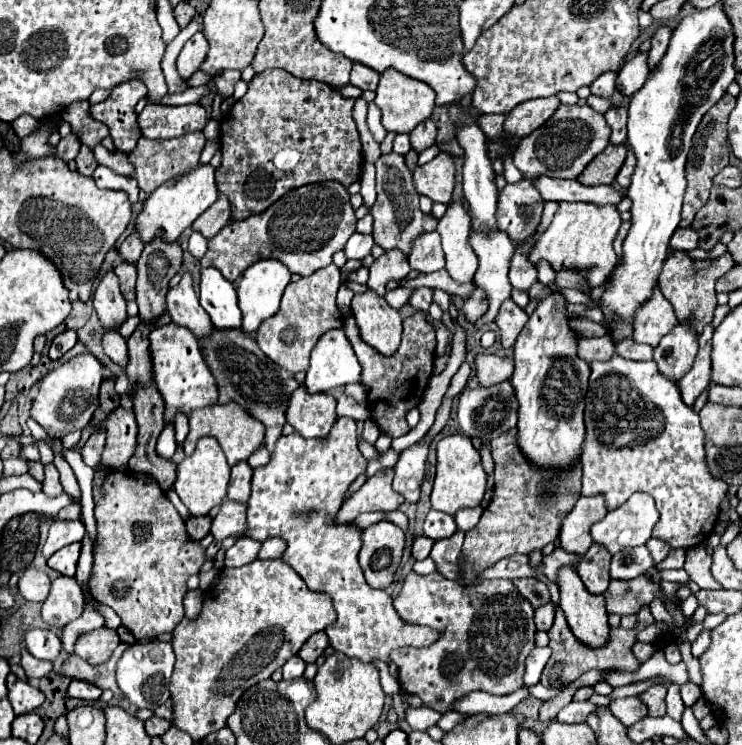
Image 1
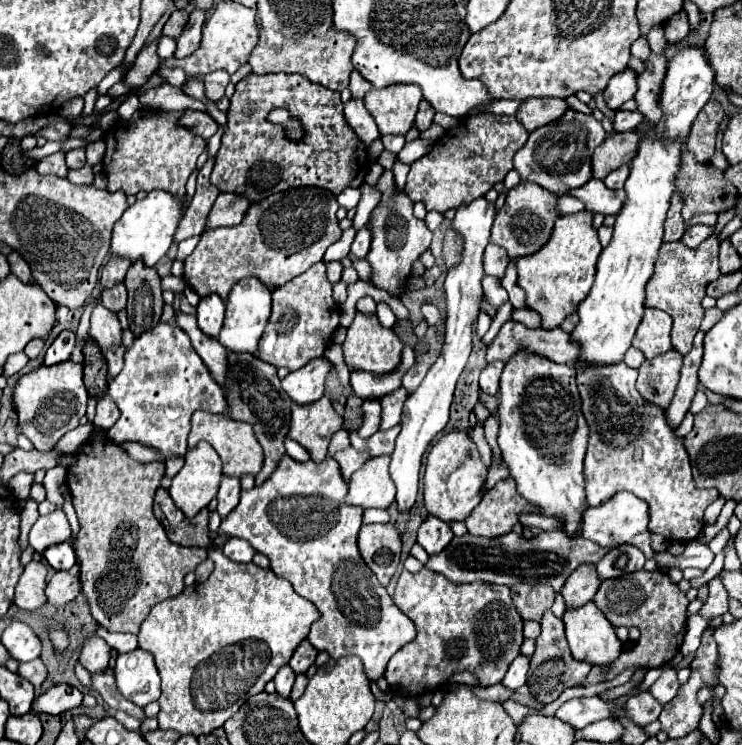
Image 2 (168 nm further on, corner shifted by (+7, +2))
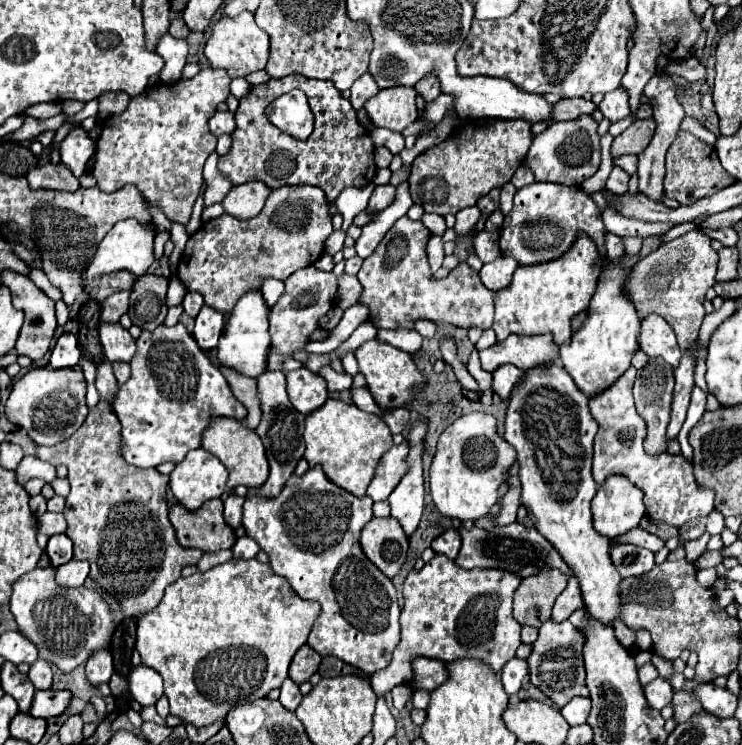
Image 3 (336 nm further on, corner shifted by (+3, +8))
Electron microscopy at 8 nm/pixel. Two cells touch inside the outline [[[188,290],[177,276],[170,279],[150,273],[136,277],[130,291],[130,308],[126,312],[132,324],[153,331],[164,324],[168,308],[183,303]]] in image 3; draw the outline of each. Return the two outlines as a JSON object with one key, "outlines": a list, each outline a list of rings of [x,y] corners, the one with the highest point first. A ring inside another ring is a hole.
{"outlines":[[[[145,273],[136,277],[130,291],[130,308],[126,312],[132,324],[144,331],[153,331],[164,324],[168,286],[169,279],[162,275]]],[[[177,276],[169,279],[169,286],[167,289],[165,302],[168,308],[178,306],[180,303],[183,303],[183,298],[185,298],[184,296],[187,294],[186,292],[188,292],[188,290]]]]}

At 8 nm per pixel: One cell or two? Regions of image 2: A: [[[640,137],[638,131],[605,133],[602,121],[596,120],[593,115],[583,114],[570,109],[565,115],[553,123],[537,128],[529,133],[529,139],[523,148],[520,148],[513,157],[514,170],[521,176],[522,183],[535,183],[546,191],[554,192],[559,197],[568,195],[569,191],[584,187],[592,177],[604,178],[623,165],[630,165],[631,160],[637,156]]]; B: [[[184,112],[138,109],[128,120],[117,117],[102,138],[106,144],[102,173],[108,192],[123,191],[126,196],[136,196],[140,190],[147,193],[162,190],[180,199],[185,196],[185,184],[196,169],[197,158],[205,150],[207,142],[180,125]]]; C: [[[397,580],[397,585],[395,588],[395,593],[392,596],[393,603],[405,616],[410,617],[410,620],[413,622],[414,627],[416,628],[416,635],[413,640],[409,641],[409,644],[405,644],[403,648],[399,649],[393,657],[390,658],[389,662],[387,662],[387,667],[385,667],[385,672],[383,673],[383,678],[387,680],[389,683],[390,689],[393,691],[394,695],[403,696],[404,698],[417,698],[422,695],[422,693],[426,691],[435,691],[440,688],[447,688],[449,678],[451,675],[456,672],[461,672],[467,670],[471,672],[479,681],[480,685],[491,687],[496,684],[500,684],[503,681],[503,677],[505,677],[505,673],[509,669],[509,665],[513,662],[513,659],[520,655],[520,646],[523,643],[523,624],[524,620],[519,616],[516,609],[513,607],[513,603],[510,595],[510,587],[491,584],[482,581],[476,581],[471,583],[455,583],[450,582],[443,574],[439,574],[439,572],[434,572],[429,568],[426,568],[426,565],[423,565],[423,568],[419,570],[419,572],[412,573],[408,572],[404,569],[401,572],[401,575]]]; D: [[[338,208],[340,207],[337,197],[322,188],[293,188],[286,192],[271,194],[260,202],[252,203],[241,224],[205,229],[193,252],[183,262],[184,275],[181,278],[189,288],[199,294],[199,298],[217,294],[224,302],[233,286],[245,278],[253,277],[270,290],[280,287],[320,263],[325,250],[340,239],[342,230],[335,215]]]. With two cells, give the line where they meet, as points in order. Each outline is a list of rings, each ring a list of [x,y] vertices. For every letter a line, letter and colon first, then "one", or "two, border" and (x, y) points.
A: two, border (607, 135), (592, 153), (591, 173), (593, 176)
B: one
C: one
D: one

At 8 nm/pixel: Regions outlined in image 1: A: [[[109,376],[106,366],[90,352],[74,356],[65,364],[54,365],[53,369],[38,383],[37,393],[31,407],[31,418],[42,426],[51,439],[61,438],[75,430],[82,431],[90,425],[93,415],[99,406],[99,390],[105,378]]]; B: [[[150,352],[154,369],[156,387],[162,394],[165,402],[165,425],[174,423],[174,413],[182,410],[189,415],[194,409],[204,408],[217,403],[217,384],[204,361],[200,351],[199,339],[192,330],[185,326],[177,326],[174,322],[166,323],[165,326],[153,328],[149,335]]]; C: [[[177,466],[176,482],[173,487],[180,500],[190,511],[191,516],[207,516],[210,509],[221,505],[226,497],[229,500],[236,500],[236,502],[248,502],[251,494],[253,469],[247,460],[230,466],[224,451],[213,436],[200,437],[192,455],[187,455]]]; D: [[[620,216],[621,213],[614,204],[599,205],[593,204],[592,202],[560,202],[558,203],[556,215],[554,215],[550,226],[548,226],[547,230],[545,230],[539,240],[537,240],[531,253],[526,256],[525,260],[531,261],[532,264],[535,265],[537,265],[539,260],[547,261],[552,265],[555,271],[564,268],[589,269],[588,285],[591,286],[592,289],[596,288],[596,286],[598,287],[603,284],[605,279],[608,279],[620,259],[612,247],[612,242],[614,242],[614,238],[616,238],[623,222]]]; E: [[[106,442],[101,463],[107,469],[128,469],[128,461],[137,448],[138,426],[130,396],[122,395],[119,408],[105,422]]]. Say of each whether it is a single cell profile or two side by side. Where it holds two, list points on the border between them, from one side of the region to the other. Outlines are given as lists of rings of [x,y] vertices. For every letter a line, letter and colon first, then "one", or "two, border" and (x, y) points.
A: one
B: one
C: two, border (231, 466), (226, 489), (227, 496)
D: one
E: one

